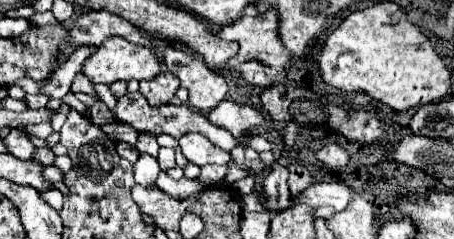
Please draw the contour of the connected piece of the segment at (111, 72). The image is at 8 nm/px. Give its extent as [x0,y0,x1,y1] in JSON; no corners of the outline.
[83,37,163,83]

